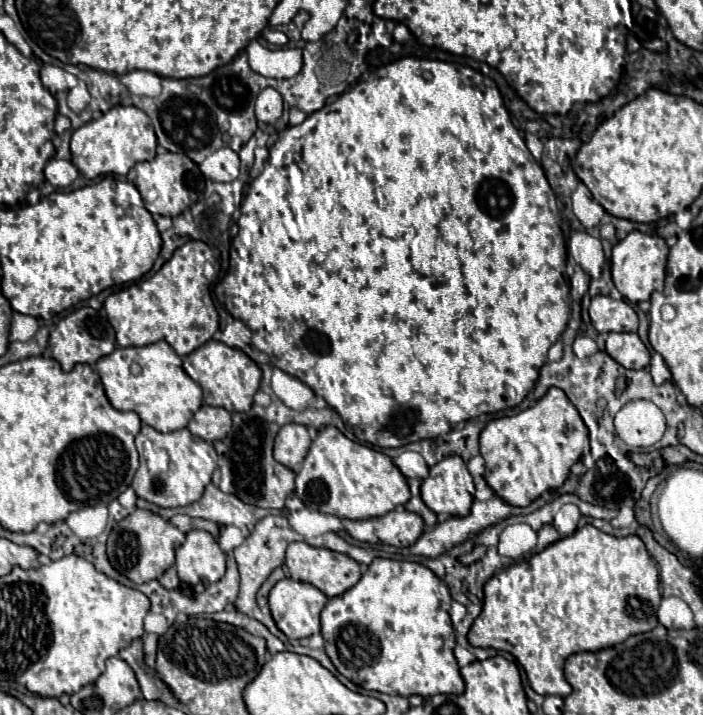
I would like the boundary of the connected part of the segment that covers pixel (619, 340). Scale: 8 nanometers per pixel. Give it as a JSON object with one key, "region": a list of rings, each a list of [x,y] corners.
{"region":[[[610,333],[606,353],[626,369],[644,369],[650,363],[650,353],[636,333]]]}

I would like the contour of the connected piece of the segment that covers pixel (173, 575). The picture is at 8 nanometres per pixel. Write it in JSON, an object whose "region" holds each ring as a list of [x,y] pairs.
{"region":[[[174,567],[166,569],[166,571],[158,577],[158,581],[162,581],[162,585],[166,585],[166,589],[178,589],[178,585],[180,585],[180,579],[178,579],[178,573],[176,573]]]}

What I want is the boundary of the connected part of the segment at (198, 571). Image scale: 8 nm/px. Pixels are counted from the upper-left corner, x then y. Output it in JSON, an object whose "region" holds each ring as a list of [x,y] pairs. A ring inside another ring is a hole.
{"region":[[[192,529],[186,533],[186,541],[176,549],[176,569],[180,571],[180,579],[188,585],[210,585],[224,577],[226,555],[210,533]]]}

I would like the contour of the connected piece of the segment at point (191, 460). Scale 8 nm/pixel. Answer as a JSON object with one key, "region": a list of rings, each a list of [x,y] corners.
{"region":[[[142,425],[140,433],[136,437],[138,451],[144,451],[144,447],[150,443],[168,453],[170,465],[168,465],[168,471],[152,475],[146,467],[144,455],[140,453],[140,467],[138,467],[134,481],[132,481],[132,489],[136,491],[136,495],[150,501],[150,503],[160,505],[160,507],[182,507],[182,505],[190,505],[190,503],[198,501],[198,497],[202,497],[202,493],[204,493],[204,487],[210,483],[212,473],[216,469],[216,461],[218,461],[218,455],[214,451],[212,443],[206,443],[206,441],[194,437],[188,429],[160,433],[160,431],[152,429],[150,425]]]}

